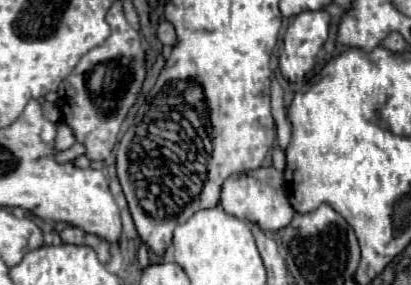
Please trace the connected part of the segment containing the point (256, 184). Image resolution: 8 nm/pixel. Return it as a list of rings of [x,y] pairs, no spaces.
[[[257,168],[249,174],[233,174],[221,184],[221,208],[237,218],[255,222],[261,226],[261,230],[281,230],[289,226],[289,220],[293,220],[295,210],[289,204],[289,198],[283,190],[283,172],[277,168]]]

